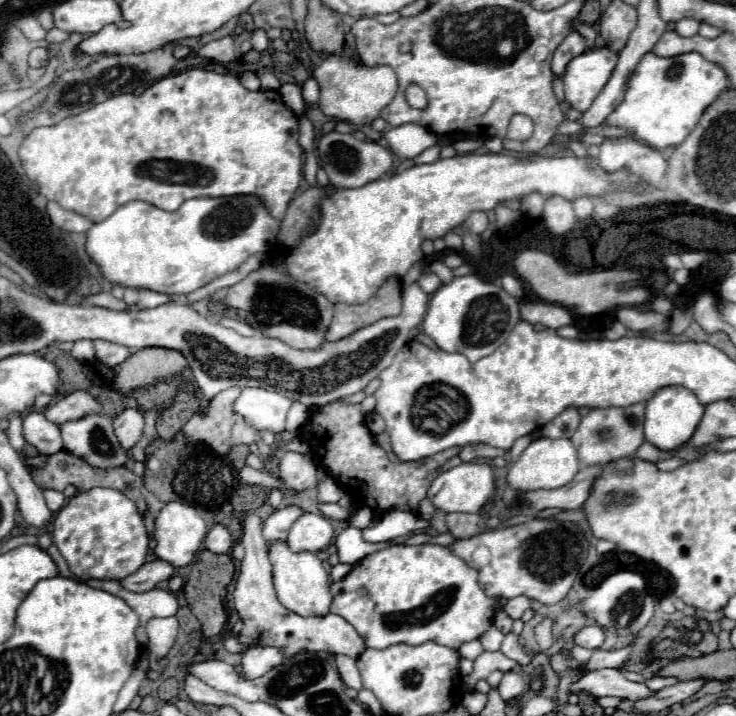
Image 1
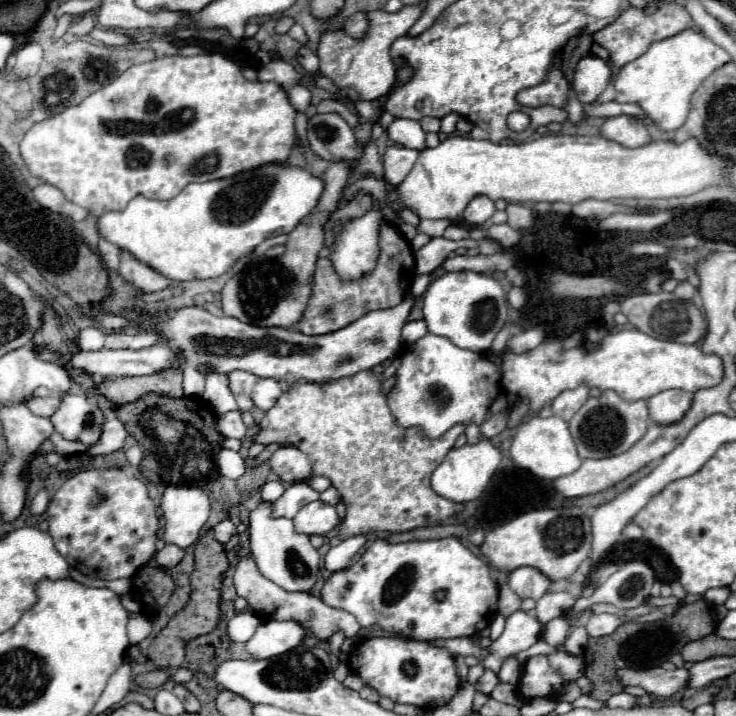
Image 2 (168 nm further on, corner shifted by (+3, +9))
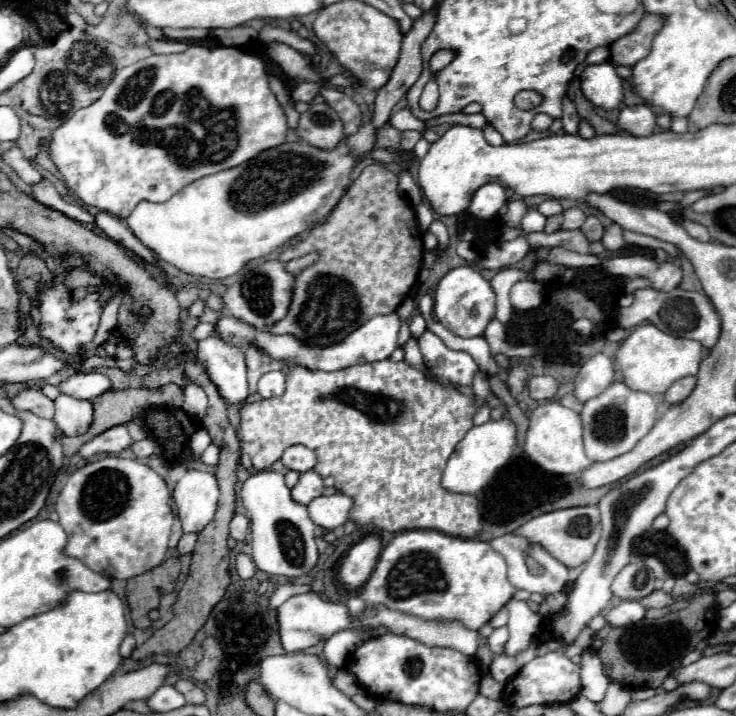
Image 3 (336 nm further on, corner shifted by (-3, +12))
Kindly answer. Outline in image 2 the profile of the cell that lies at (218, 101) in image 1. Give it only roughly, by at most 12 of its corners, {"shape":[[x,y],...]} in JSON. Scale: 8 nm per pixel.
{"shape":[[226,55],[126,69],[32,125],[100,217],[286,161],[278,83]]}

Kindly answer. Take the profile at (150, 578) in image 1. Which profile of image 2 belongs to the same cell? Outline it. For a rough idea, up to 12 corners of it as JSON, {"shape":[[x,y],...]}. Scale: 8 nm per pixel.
{"shape":[[166,545],[156,553],[160,567],[172,569],[184,557],[184,551],[174,545]]}

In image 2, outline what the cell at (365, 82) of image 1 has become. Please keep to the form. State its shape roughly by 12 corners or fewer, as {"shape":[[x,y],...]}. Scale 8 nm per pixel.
{"shape":[[426,1],[398,13],[370,11],[362,39],[328,29],[320,73],[348,99],[390,91],[390,45],[418,21]]}

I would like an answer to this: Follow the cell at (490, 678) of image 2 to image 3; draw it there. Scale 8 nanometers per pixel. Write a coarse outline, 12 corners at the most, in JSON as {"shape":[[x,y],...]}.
{"shape":[[524,650],[520,656],[494,656],[490,674],[506,684],[516,672],[538,656]]}

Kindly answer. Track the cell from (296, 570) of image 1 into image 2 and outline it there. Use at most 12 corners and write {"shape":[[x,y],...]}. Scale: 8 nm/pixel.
{"shape":[[262,501],[250,555],[286,591],[310,591],[320,555]]}

